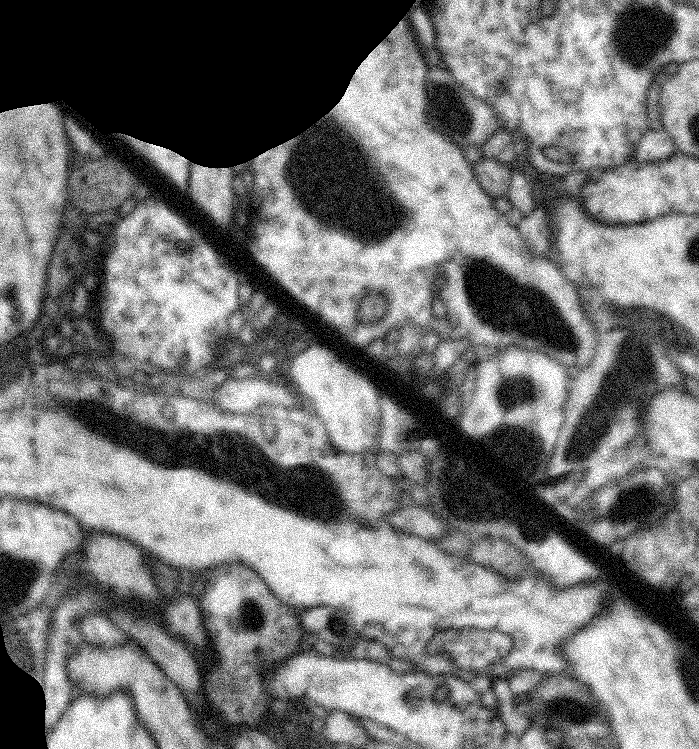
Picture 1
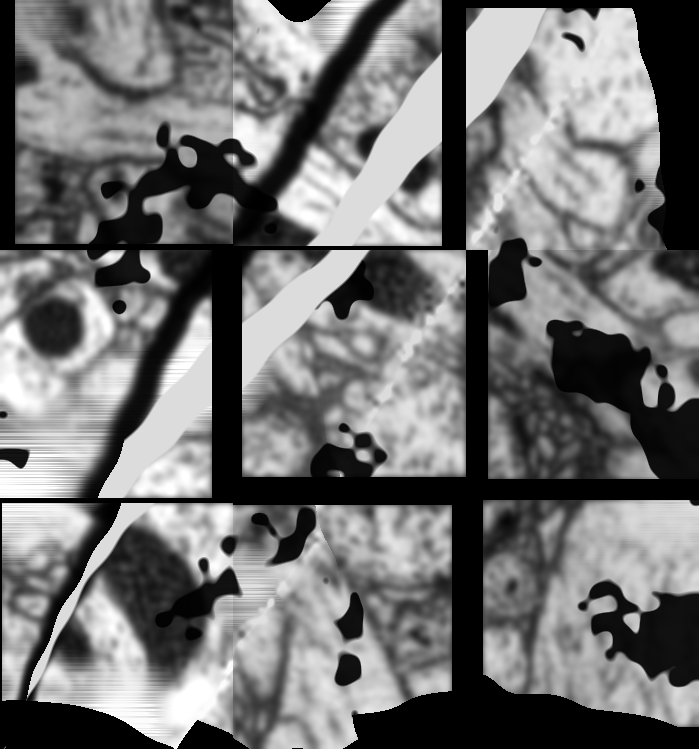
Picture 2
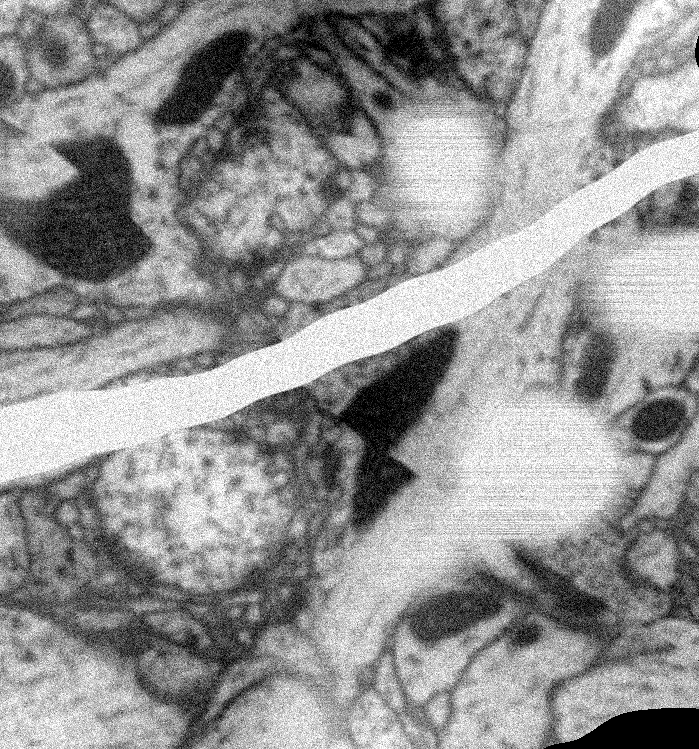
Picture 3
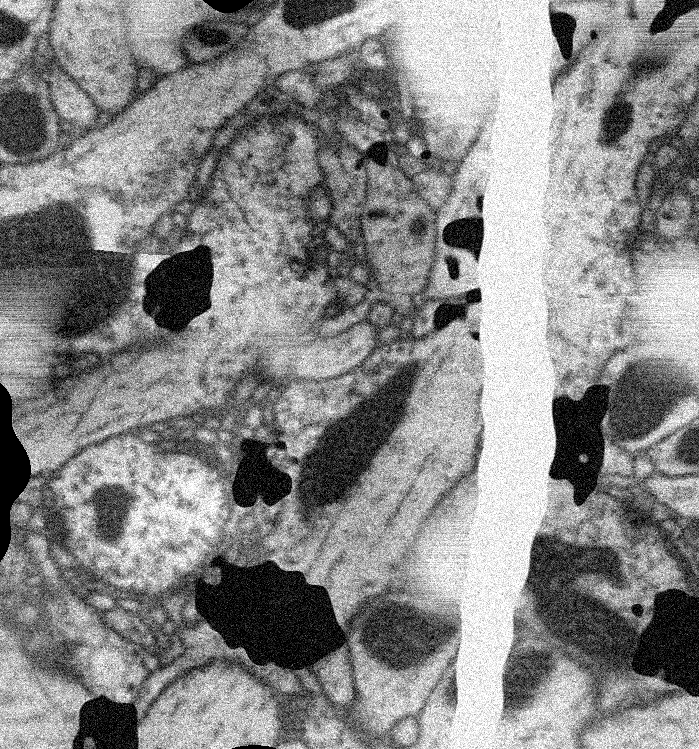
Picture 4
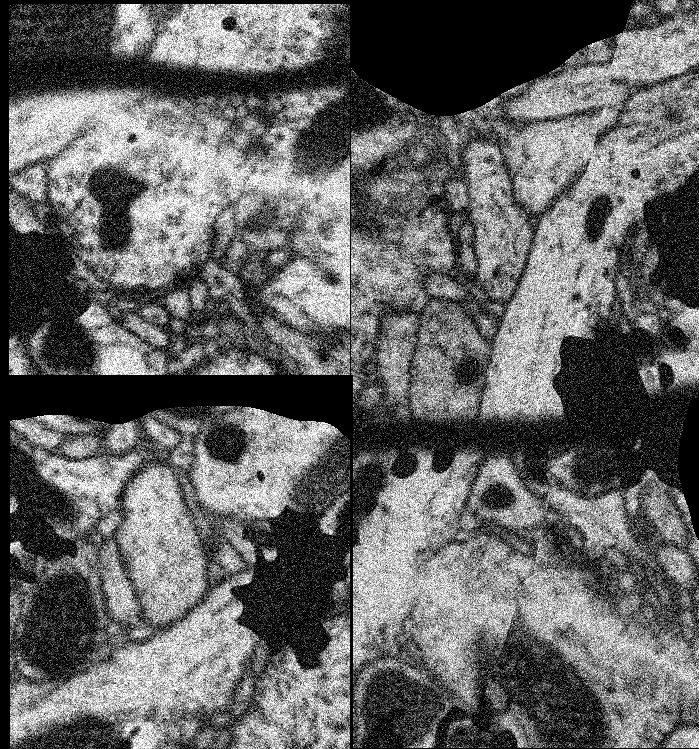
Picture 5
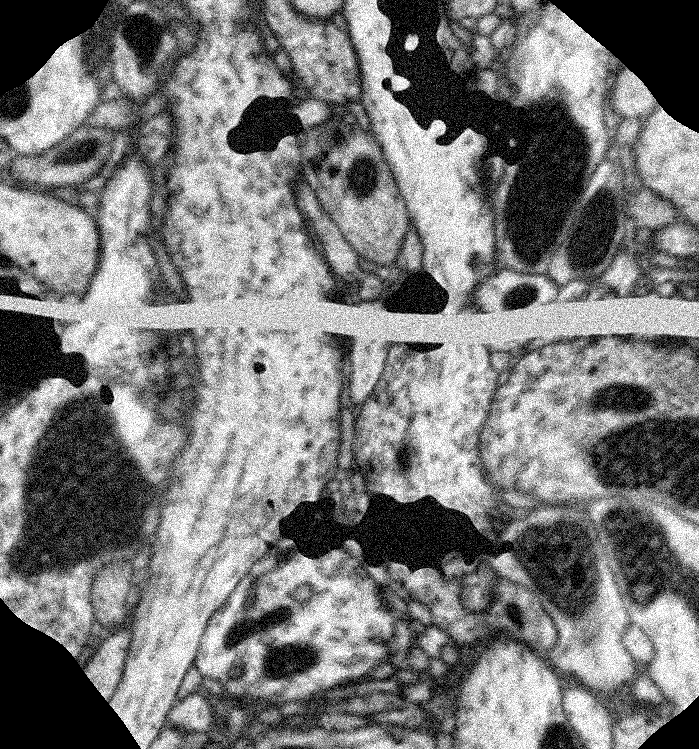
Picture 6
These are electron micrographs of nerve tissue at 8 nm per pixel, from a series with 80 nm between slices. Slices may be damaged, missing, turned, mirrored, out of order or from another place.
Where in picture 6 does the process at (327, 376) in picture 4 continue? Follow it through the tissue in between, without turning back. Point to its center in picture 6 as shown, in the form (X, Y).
(370, 350)

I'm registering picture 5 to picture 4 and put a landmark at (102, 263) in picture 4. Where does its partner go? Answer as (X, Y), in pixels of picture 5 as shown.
(87, 24)

